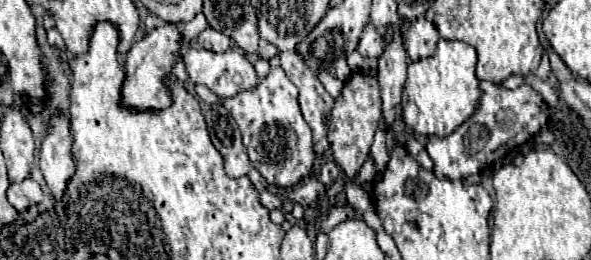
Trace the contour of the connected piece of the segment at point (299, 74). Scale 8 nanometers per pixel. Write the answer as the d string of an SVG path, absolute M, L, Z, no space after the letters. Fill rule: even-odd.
M282 51L278 53L278 57L280 57L280 67L300 91L298 101L302 115L314 135L314 151L322 155L328 149L326 123L330 119L330 109L334 105L334 99L322 87L316 73L312 73L312 69L304 63L304 59L296 51Z

